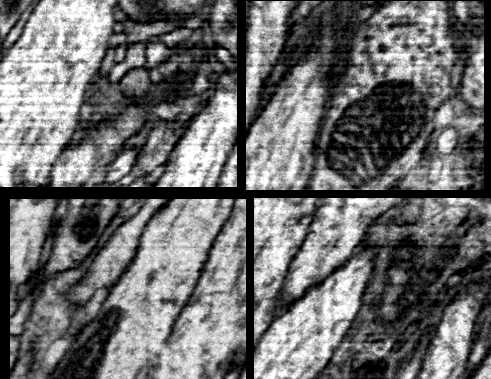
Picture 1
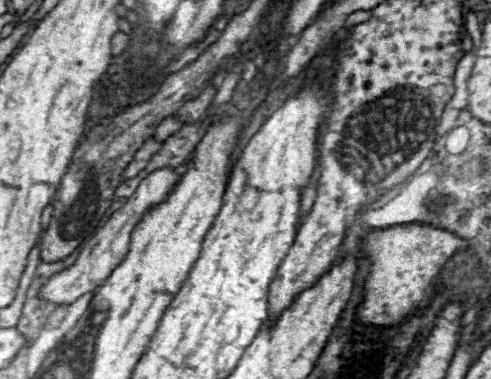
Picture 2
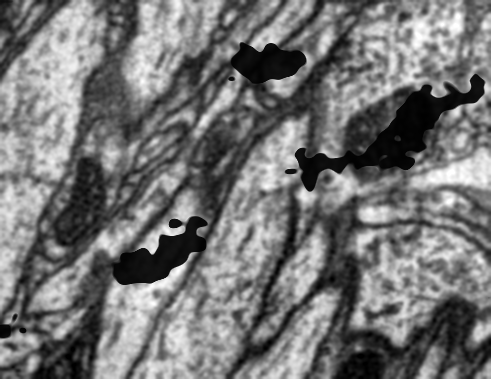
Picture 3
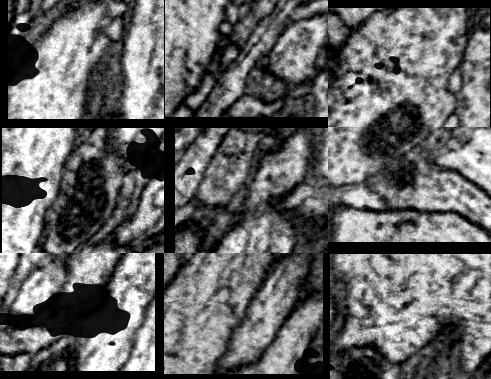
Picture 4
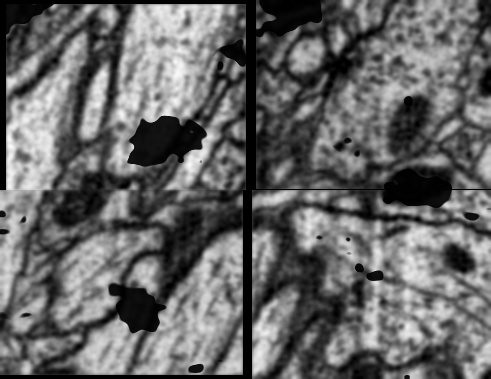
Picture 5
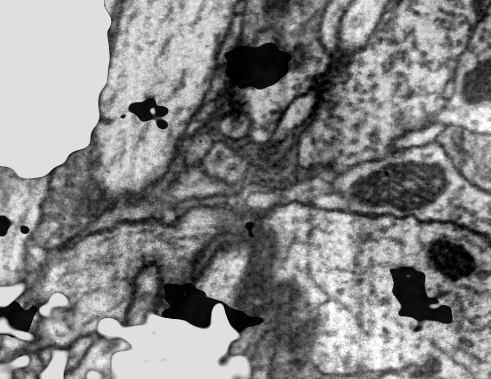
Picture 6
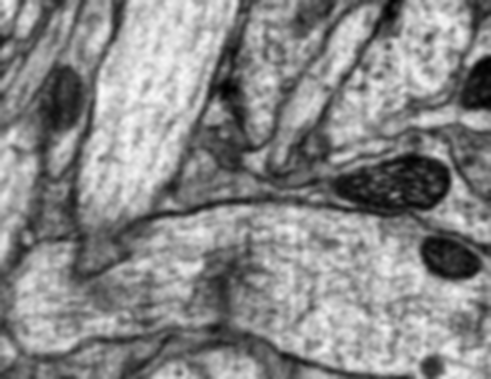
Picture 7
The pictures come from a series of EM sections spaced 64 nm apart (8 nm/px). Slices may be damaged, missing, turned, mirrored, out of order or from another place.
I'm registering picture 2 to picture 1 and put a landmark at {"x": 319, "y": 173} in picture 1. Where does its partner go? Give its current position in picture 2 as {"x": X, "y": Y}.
{"x": 326, "y": 173}

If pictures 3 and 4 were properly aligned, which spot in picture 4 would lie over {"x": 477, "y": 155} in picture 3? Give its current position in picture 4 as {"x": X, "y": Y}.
{"x": 477, "y": 143}

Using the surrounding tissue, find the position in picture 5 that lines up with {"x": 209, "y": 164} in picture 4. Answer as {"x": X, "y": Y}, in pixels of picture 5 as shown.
{"x": 203, "y": 167}

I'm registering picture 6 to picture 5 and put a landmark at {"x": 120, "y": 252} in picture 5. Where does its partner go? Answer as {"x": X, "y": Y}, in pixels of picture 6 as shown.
{"x": 123, "y": 257}

